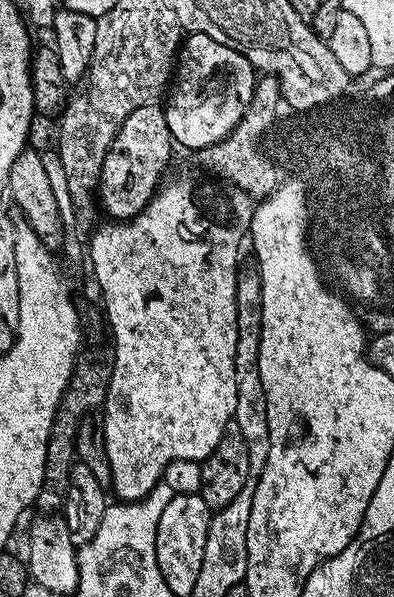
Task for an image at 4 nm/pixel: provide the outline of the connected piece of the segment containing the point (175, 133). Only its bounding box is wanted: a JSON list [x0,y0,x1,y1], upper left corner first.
[164,34,256,151]

